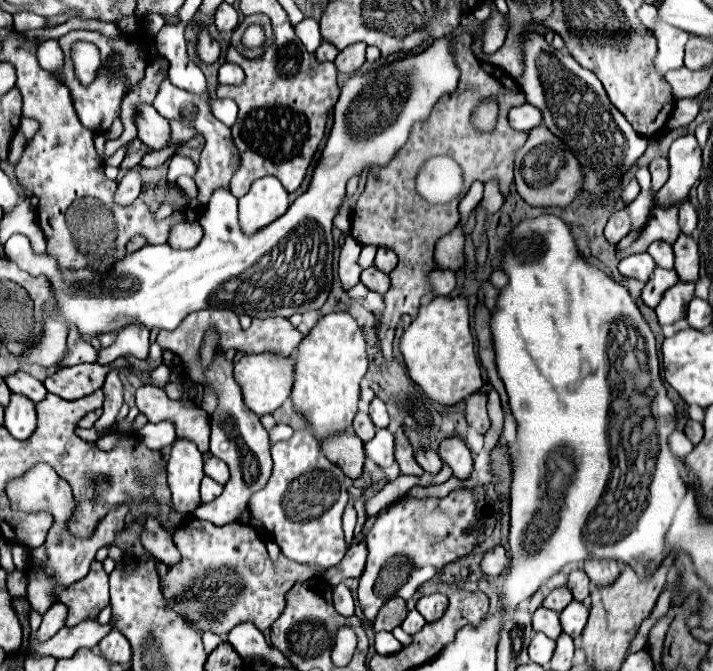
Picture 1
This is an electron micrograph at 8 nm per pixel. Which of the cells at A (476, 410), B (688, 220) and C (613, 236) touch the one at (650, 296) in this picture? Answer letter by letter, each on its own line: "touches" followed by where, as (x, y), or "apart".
A: apart
B: apart
C: apart

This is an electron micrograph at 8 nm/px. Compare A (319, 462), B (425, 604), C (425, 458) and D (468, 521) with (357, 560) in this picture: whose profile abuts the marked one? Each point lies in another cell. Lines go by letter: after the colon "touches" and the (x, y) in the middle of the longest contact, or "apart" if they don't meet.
A: touches (339, 561)
B: apart
C: apart
D: touches (366, 558)

